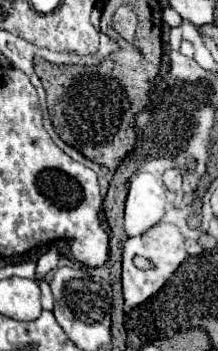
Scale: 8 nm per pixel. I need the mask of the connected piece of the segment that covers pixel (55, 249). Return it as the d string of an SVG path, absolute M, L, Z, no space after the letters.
M51 243L49 251L47 251L47 253L43 253L43 255L39 257L39 261L37 261L37 279L41 279L47 271L55 269L55 267L57 267L57 263L59 263L59 259L61 259L59 243Z

